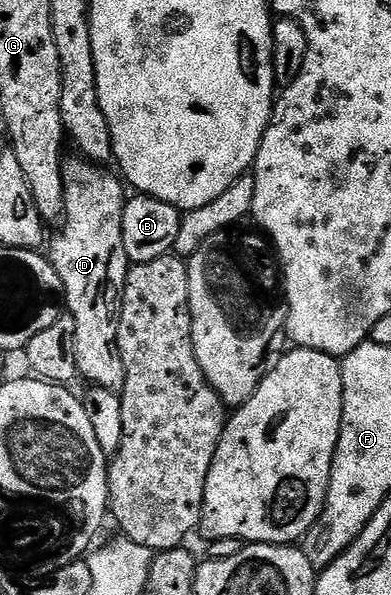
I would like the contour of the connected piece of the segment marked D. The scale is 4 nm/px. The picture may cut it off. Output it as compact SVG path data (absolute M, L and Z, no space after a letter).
M80 156L72 157L66 157L61 168L65 212L60 223L61 231L53 239L48 239L47 257L55 272L59 272L59 280L65 289L67 313L75 320L78 375L86 378L89 386L117 390L125 382L125 373L123 360L117 351L116 320L131 265L123 248L126 187L122 179L105 170L109 168L104 165L94 164Z

